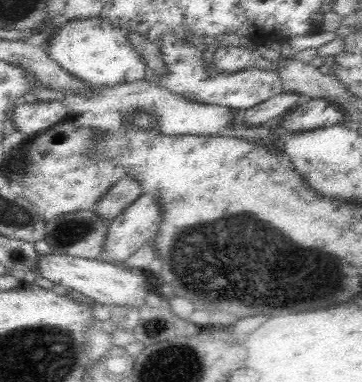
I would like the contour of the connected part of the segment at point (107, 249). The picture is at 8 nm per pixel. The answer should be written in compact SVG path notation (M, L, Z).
M150 195L139 196L106 228L102 242L103 259L121 264L156 235L158 226L159 202Z

